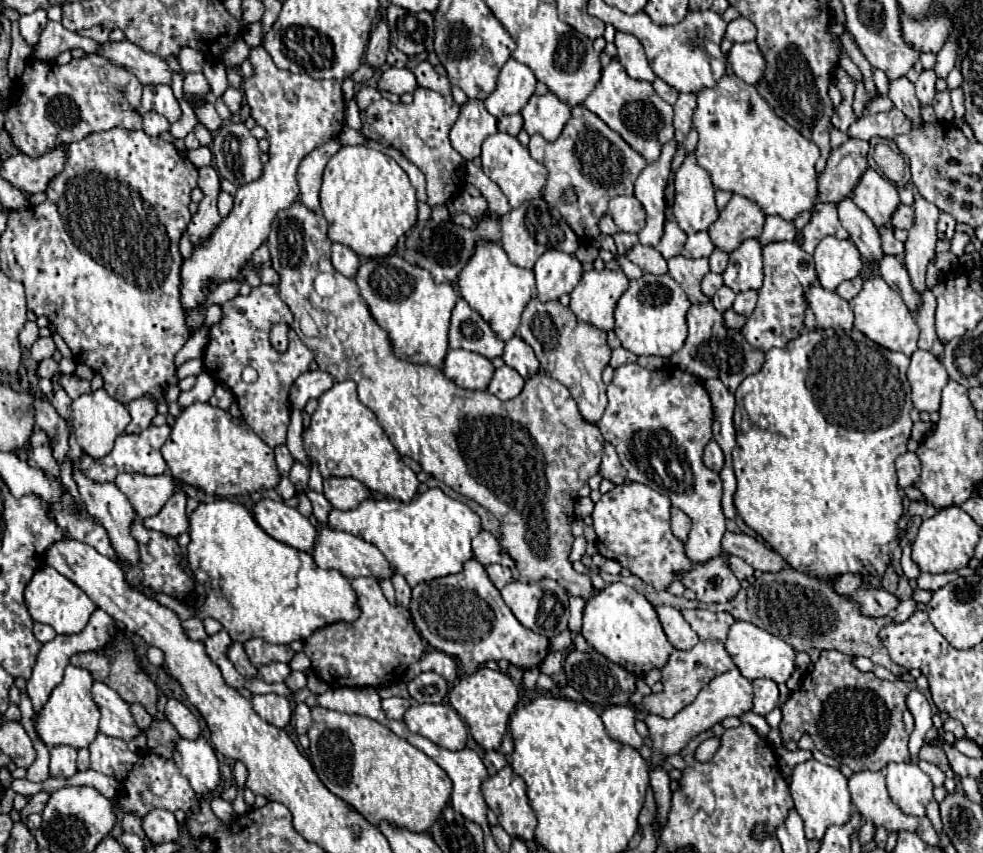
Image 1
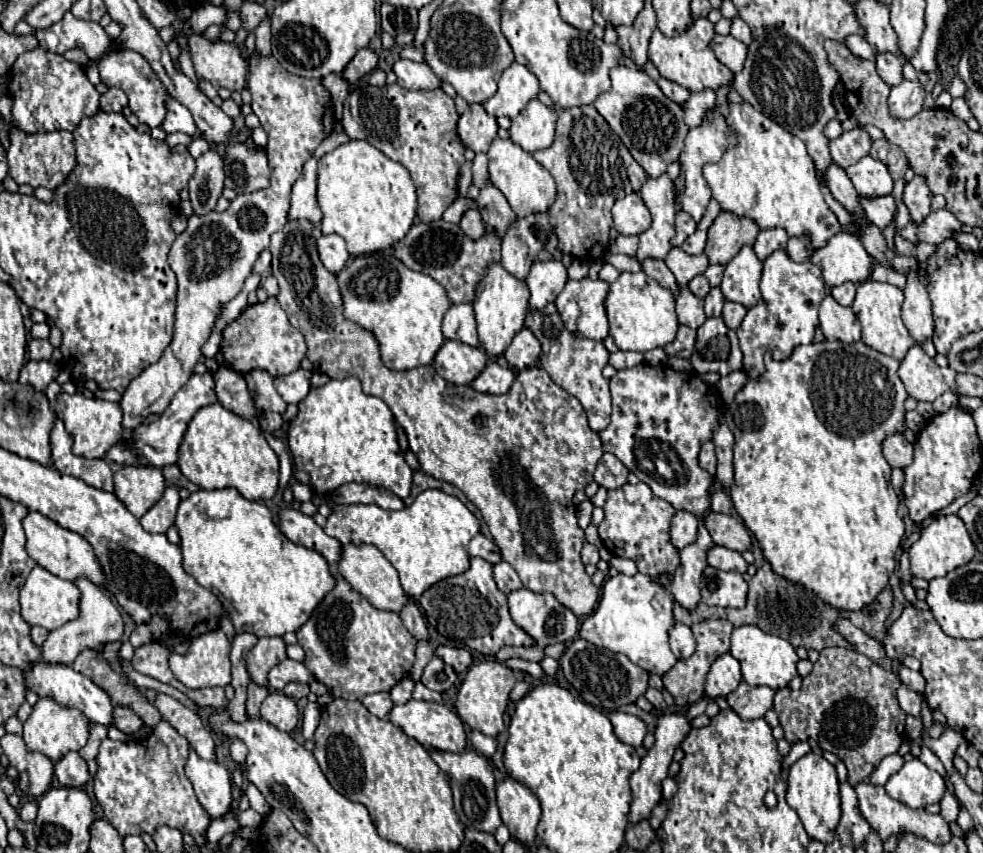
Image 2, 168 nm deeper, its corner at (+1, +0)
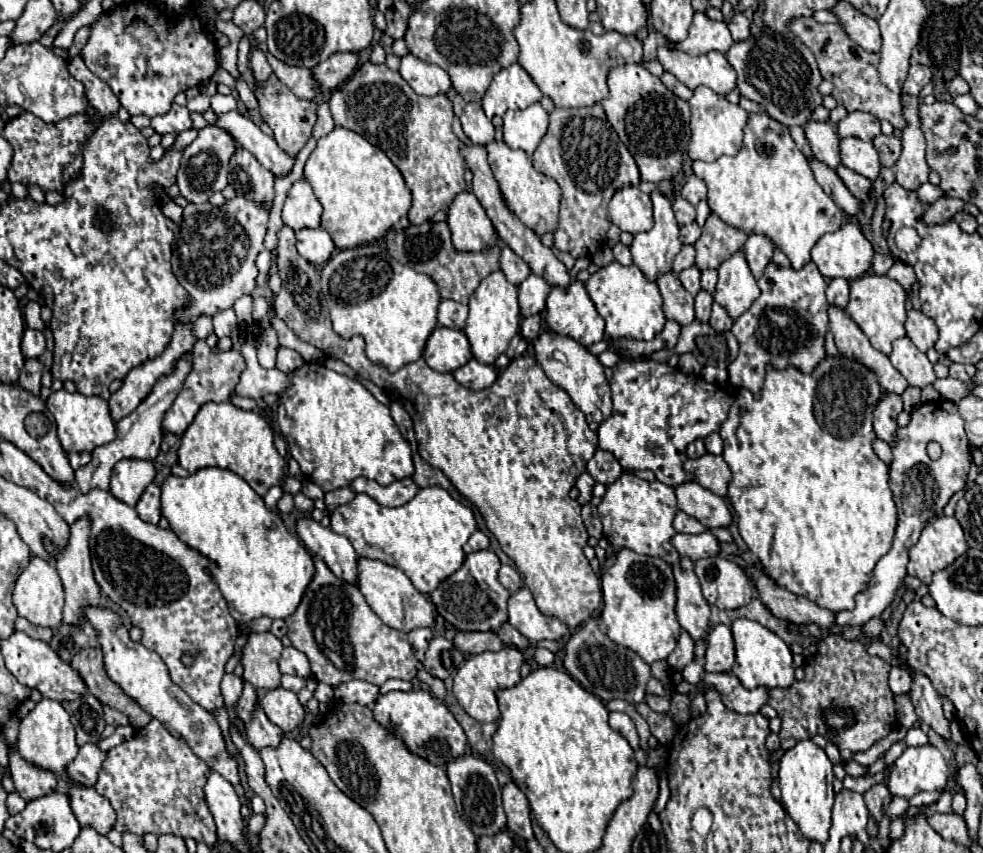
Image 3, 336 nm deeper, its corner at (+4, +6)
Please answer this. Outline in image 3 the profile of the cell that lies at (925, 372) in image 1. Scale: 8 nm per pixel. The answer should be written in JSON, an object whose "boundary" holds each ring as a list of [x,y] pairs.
{"boundary":[[[899,338],[893,344],[893,352],[889,356],[891,364],[901,372],[901,376],[909,382],[909,386],[925,388],[937,380],[933,364],[925,356],[925,352],[917,350],[909,338]]]}

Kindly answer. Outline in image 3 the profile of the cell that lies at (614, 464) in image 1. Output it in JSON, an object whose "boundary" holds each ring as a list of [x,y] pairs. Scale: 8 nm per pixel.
{"boundary":[[[599,448],[595,452],[595,456],[587,462],[587,472],[593,476],[595,482],[601,482],[601,484],[609,486],[623,474],[623,468],[611,452]]]}

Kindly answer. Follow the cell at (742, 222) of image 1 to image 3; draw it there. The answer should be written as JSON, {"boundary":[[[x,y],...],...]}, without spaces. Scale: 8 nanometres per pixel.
{"boundary":[[[711,214],[703,226],[701,238],[695,242],[697,258],[695,266],[699,270],[719,268],[729,256],[733,256],[739,248],[743,248],[747,234],[739,228],[725,224],[717,214]]]}

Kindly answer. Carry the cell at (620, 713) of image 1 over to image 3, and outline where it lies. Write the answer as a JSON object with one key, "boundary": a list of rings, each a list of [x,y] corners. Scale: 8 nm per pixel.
{"boundary":[[[611,712],[609,714],[609,726],[615,732],[619,732],[631,744],[631,748],[635,748],[635,750],[639,748],[639,736],[637,736],[637,730],[635,730],[635,724],[625,712]]]}

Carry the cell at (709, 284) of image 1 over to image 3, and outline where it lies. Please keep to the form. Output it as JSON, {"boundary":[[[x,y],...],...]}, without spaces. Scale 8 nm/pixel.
{"boundary":[[[691,266],[691,268],[687,268],[687,270],[683,270],[683,272],[679,274],[679,280],[681,280],[683,288],[685,288],[687,292],[691,292],[693,296],[701,290],[699,278],[701,278],[701,272],[699,272],[697,266]]]}

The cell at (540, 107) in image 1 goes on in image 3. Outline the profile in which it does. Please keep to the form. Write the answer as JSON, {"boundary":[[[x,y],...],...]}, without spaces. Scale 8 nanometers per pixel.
{"boundary":[[[539,102],[525,110],[507,110],[503,116],[503,140],[509,148],[521,148],[533,154],[547,132],[549,114]]]}

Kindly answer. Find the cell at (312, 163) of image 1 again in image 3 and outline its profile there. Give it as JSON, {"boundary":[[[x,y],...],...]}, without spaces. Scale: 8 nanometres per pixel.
{"boundary":[[[305,178],[297,180],[285,200],[283,206],[283,222],[293,230],[317,228],[321,224],[321,204],[315,198],[309,182]]]}

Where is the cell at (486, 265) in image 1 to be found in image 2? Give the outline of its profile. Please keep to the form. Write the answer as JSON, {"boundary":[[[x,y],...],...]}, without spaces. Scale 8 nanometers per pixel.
{"boundary":[[[500,264],[488,266],[488,274],[478,284],[476,298],[472,302],[474,312],[476,312],[476,322],[478,322],[480,346],[488,354],[488,358],[496,360],[498,356],[502,356],[506,352],[506,346],[510,346],[514,334],[522,330],[524,318],[528,314],[528,298],[530,298],[530,292],[524,280],[514,278]]]}

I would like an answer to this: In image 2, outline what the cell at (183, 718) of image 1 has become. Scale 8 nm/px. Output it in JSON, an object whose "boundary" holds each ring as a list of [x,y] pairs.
{"boundary":[[[156,694],[154,704],[156,704],[162,720],[170,722],[178,734],[186,736],[186,740],[190,742],[190,748],[200,758],[216,760],[214,736],[204,726],[204,722],[200,720],[200,716],[196,712],[192,712],[190,708],[182,706],[178,700],[174,700],[172,696],[166,696],[166,694]]]}

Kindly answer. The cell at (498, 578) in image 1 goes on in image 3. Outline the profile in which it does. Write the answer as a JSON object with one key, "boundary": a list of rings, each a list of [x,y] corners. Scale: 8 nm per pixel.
{"boundary":[[[509,564],[501,566],[501,570],[499,570],[499,582],[509,592],[517,592],[521,588],[521,576],[519,576],[519,572],[513,566],[509,566]]]}

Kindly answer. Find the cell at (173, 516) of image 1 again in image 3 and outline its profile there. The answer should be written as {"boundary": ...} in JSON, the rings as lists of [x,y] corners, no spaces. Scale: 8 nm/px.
{"boundary":[[[155,482],[149,484],[147,490],[143,492],[141,500],[137,502],[135,510],[143,522],[159,524],[159,520],[161,520],[161,486]]]}

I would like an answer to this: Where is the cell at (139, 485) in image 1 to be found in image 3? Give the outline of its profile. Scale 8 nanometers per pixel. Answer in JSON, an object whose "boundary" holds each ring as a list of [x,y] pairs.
{"boundary":[[[121,460],[113,468],[111,494],[129,506],[139,502],[139,496],[155,480],[155,466],[151,460]]]}

